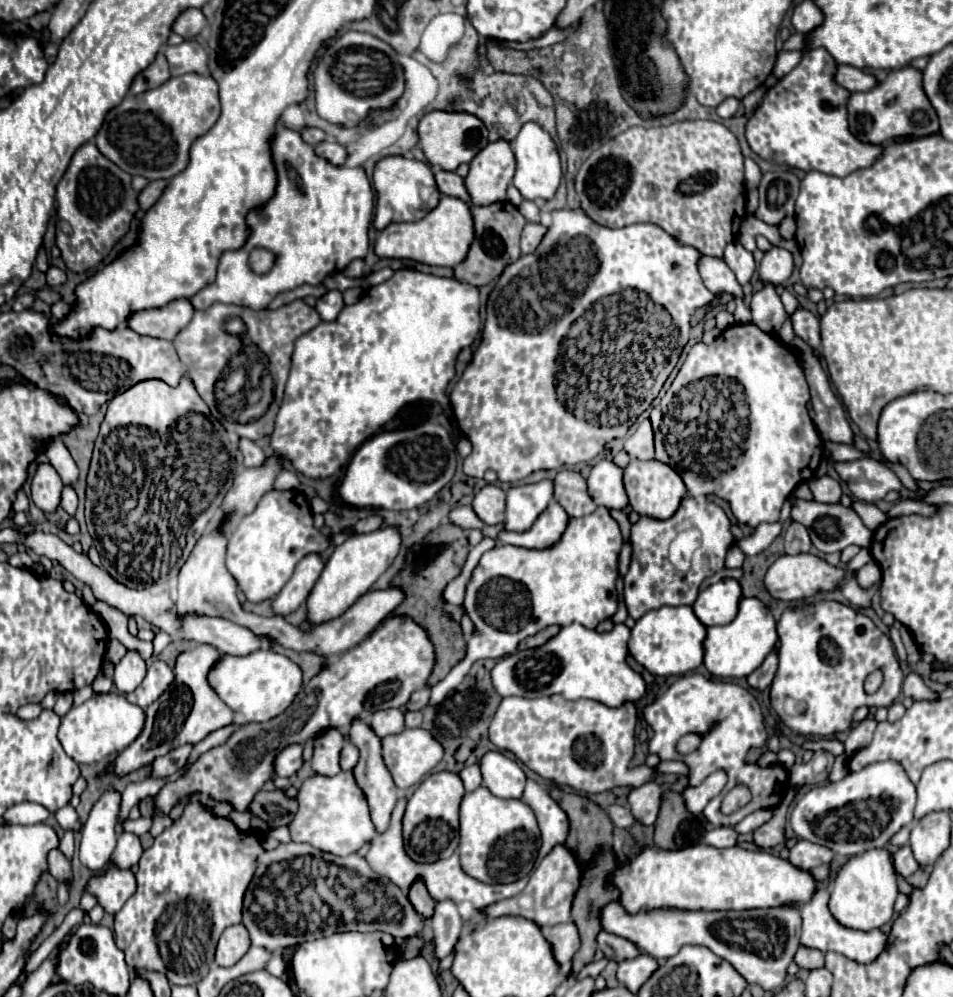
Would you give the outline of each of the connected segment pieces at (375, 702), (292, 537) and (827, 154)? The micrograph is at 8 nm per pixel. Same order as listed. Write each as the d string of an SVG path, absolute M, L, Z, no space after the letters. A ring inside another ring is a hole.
M392 615L380 627L376 627L374 633L368 635L360 645L346 651L344 655L338 655L336 659L330 659L328 665L320 671L320 675L312 677L308 685L302 685L300 693L294 697L292 705L284 713L280 713L278 717L274 717L266 723L242 723L242 727L224 745L218 745L218 747L206 751L188 769L188 773L182 779L178 779L174 783L168 783L156 795L156 807L162 809L164 813L168 813L170 807L180 801L180 797L194 793L200 799L212 797L216 801L228 801L228 803L232 803L234 809L240 809L240 811L248 809L248 803L252 801L252 795L264 785L264 781L268 781L272 777L272 759L276 757L276 753L282 747L286 747L288 743L310 741L316 735L320 735L320 731L324 731L326 727L342 729L342 727L348 727L352 723L352 719L368 721L372 717L372 713L376 713L380 709L406 705L414 691L426 687L426 681L428 681L434 665L436 665L436 649L430 641L430 635L416 621L412 621L410 617Z
M276 491L260 499L256 509L242 517L238 527L228 535L226 567L234 575L240 591L248 601L258 603L274 599L290 579L296 563L310 553L324 553L330 547L328 539L314 526L313 514L306 497L296 491Z
M818 47L808 51L796 69L766 91L746 127L746 139L756 155L802 171L822 171L836 177L872 167L882 157L882 145L862 143L850 133L846 108L850 93L834 83L834 71L836 61L826 49Z

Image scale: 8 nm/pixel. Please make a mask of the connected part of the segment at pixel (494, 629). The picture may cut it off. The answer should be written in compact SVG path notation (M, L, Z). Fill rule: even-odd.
M596 507L594 513L584 515L580 519L570 517L568 525L560 537L558 543L546 549L526 549L516 545L496 545L494 549L486 551L472 571L472 577L466 585L466 597L464 597L464 609L468 617L474 623L474 633L468 639L466 645L466 657L456 663L450 673L432 685L432 697L430 703L440 703L444 695L448 695L452 689L460 685L460 681L470 671L472 663L480 659L498 659L504 655L510 655L516 651L518 643L538 631L542 631L548 625L568 625L568 623L580 623L588 629L594 629L600 621L610 619L616 613L618 599L616 599L616 579L618 579L618 553L622 549L622 535L618 529L618 523L610 517L610 511L606 507Z

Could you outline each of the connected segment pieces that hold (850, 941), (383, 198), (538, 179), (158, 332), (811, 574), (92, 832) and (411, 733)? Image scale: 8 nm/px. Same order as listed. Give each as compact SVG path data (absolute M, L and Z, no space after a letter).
M818 885L812 899L808 903L804 903L800 907L800 915L802 915L802 935L800 935L800 943L804 947L812 947L812 949L820 949L822 953L826 951L836 951L846 955L848 959L860 961L860 963L870 963L872 959L876 959L880 955L880 951L886 947L886 939L888 935L882 933L880 929L872 929L872 931L856 931L856 929L848 929L844 925L840 925L832 913L828 911L828 889L824 885Z
M384 157L376 163L371 181L376 196L374 227L378 231L394 221L418 221L426 213L430 213L440 201L440 191L436 187L430 167L416 159Z
M526 123L518 137L512 141L514 157L516 157L516 175L514 175L514 187L522 193L524 199L534 201L534 199L552 199L560 179L562 179L562 169L560 169L560 157L556 151L554 141L550 135L536 123Z
M176 299L158 309L142 309L130 313L126 325L138 335L174 339L174 335L190 323L192 311L194 307L188 299Z
M800 553L800 555L780 555L768 569L766 573L766 589L774 599L780 601L798 601L804 597L814 595L816 591L824 589L836 589L844 577L844 571L840 567L834 567L820 557L812 553Z
M106 791L102 799L90 811L90 817L82 831L80 861L90 871L102 871L112 859L118 835L114 831L120 811L120 793Z
M420 727L418 729L404 729L398 735L386 735L382 739L382 757L384 757L384 763L386 763L388 771L392 773L394 783L400 789L408 789L414 783L418 783L424 775L428 775L438 765L438 761L442 759L442 753L444 751L440 747L440 743L432 735L428 735L428 731L424 731Z

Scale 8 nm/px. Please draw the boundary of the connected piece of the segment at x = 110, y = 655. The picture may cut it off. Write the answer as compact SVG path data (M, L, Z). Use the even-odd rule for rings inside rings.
M110 639L108 643L110 643L110 645L106 647L106 657L104 657L104 659L112 659L114 663L118 663L120 657L126 653L126 647L124 647L118 639Z

